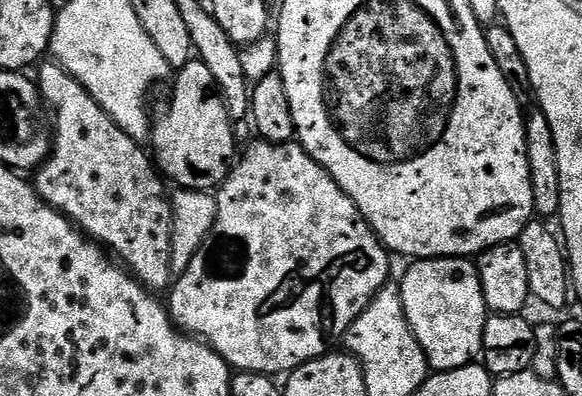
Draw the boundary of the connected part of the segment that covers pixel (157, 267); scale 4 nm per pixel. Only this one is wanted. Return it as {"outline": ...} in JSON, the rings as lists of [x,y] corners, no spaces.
{"outline":[[[47,60],[38,67],[39,78],[37,77],[37,85],[40,94],[43,95],[43,101],[50,113],[53,115],[53,145],[51,148],[51,154],[47,157],[47,161],[39,167],[37,173],[33,178],[33,185],[43,199],[49,203],[49,205],[55,209],[61,211],[62,214],[67,215],[84,234],[93,242],[98,242],[100,246],[106,248],[108,251],[113,252],[114,257],[118,259],[120,263],[134,277],[138,278],[148,290],[152,292],[160,292],[159,290],[166,291],[173,282],[173,271],[171,268],[171,261],[173,260],[173,232],[175,231],[175,212],[173,209],[172,199],[167,198],[167,186],[168,183],[161,177],[160,171],[157,169],[152,155],[143,151],[144,147],[135,139],[130,138],[122,128],[118,126],[114,120],[107,115],[105,108],[101,108],[101,104],[97,104],[97,100],[93,100],[93,96],[89,96],[87,89],[72,76],[71,73],[60,66],[58,62],[54,60]]]}

